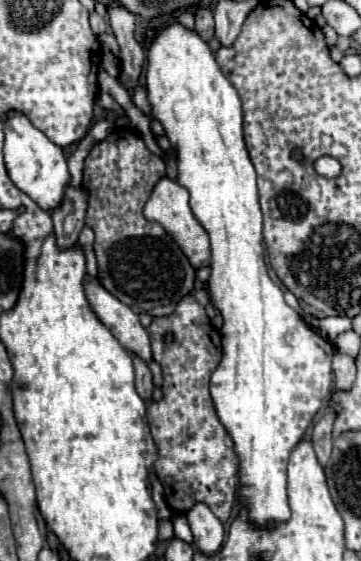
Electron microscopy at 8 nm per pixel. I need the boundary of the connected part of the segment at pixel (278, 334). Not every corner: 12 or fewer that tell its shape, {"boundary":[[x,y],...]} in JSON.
{"boundary":[[198,31],[146,89],[212,247],[210,393],[256,525],[292,447],[334,345],[268,277],[242,103]]}

